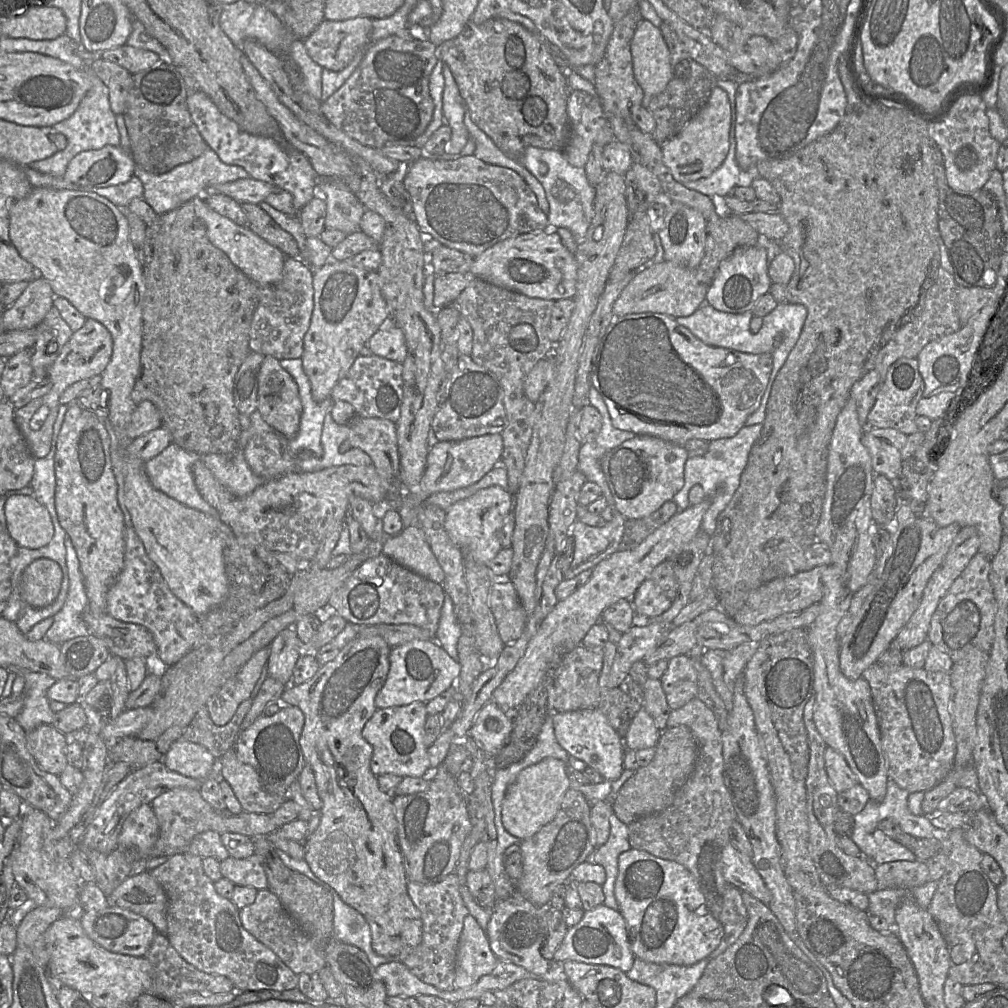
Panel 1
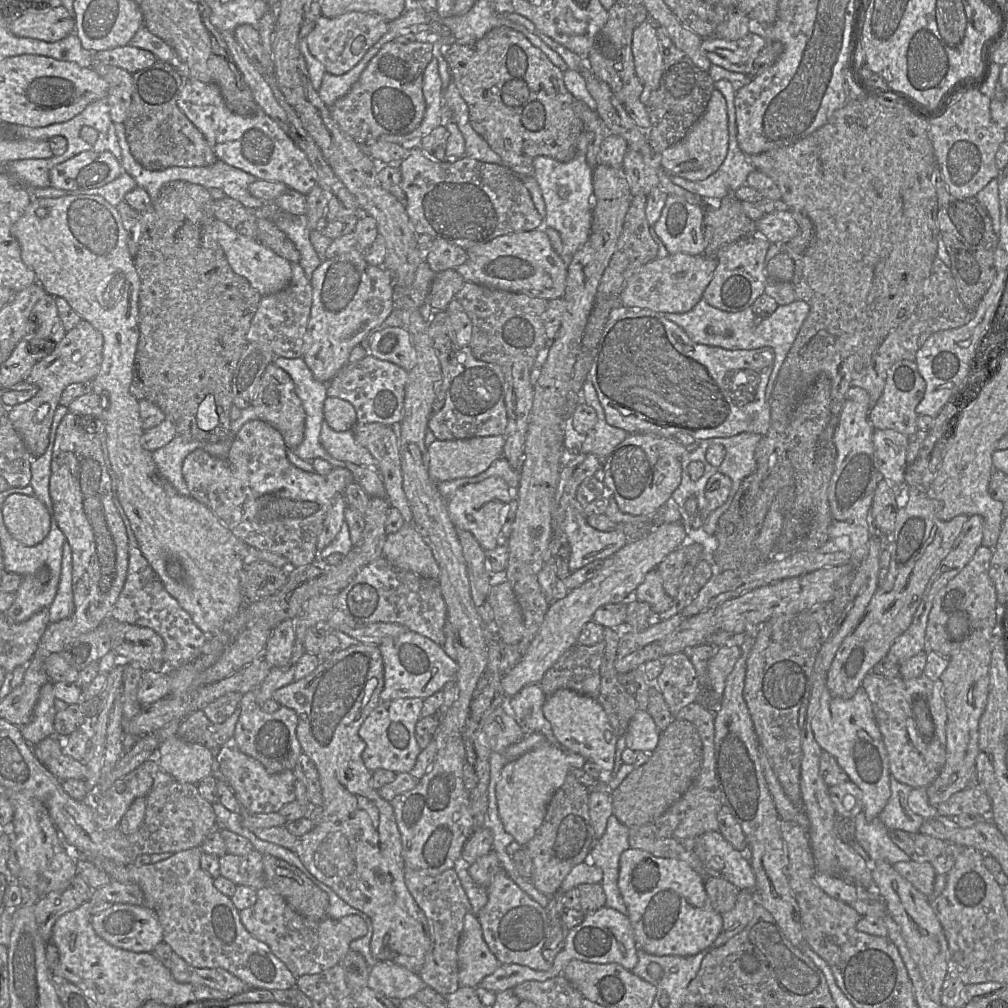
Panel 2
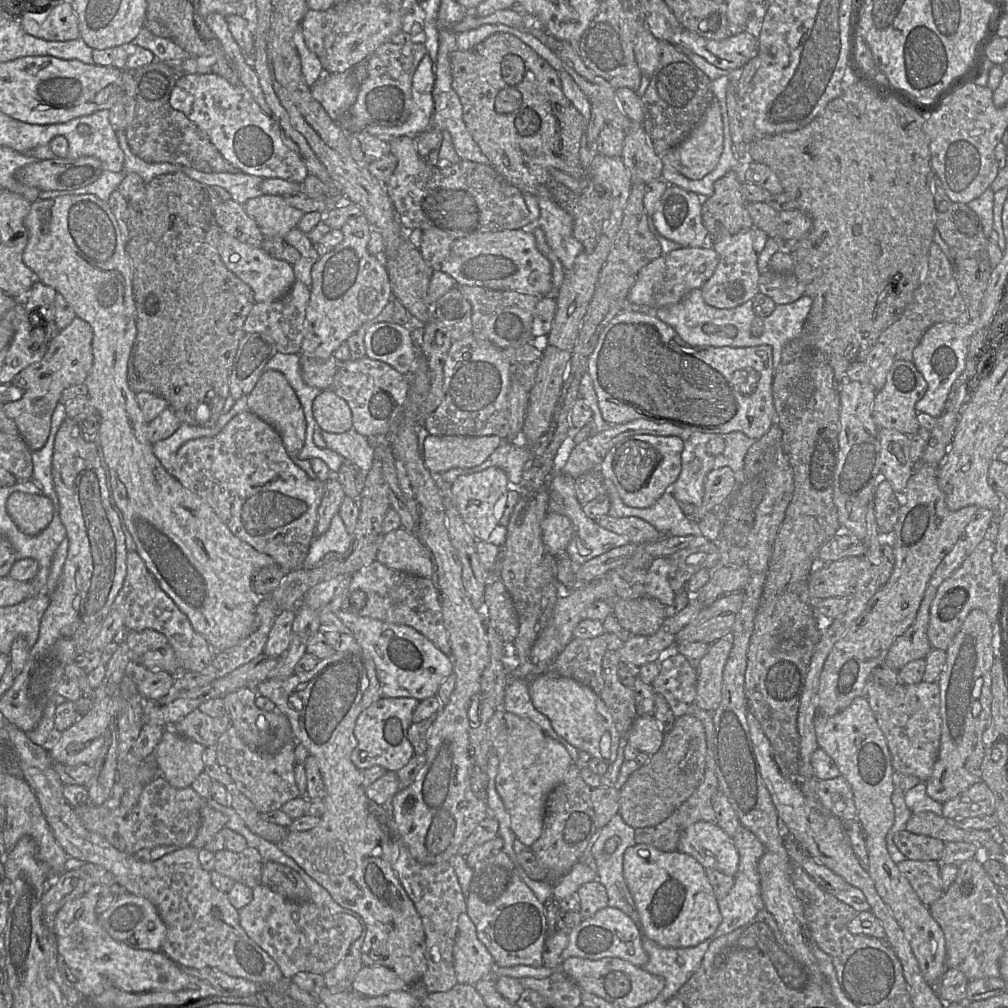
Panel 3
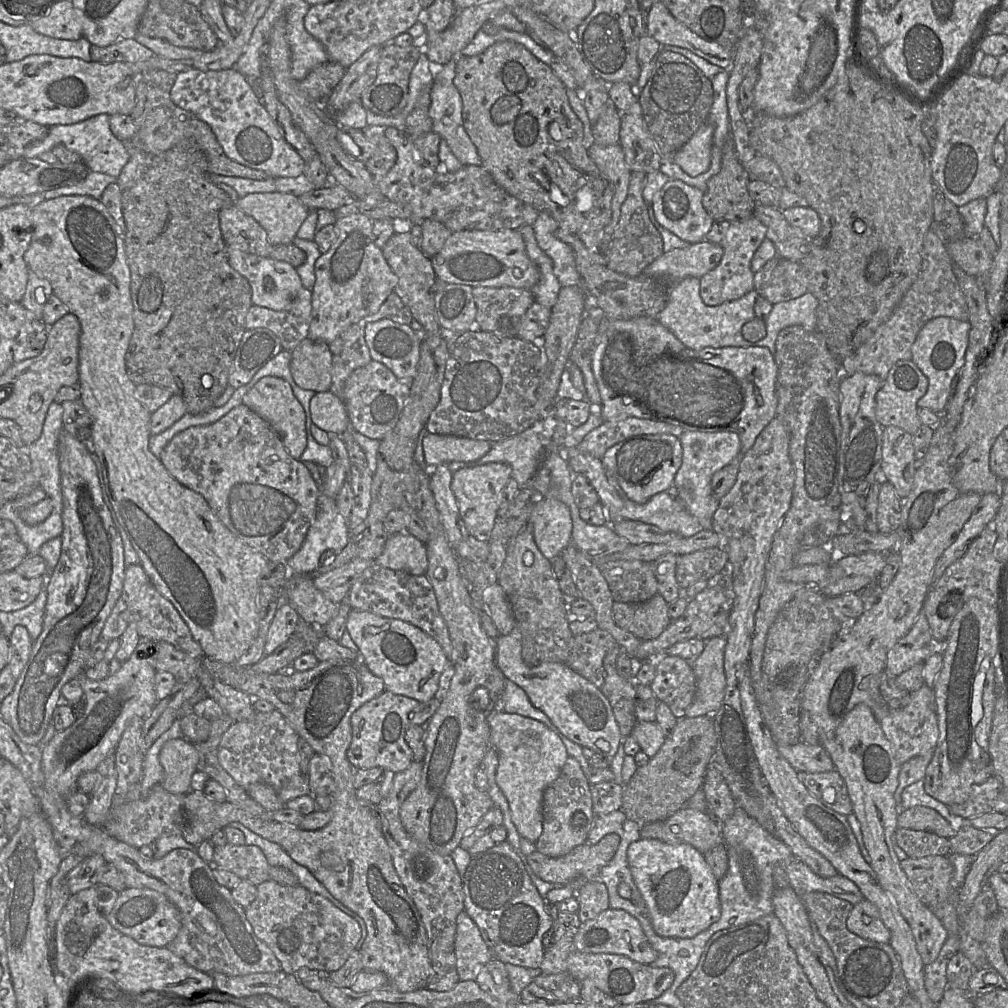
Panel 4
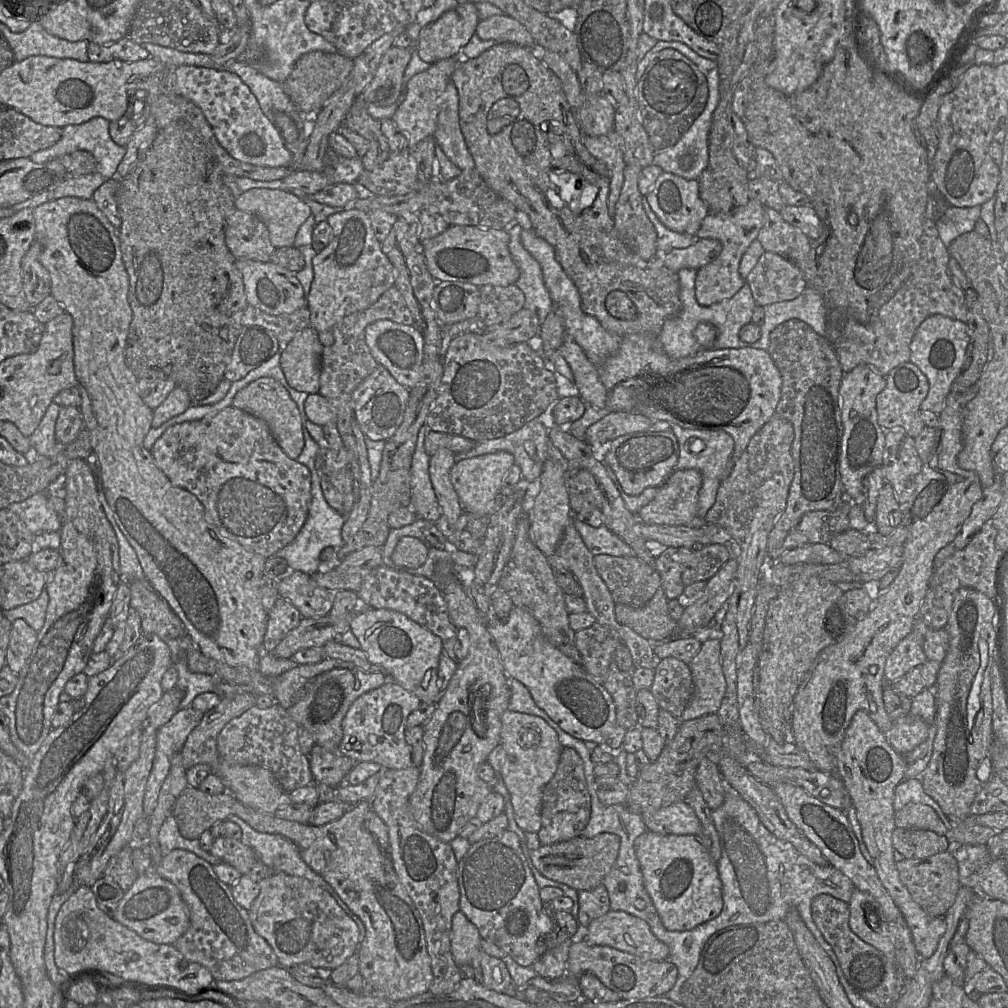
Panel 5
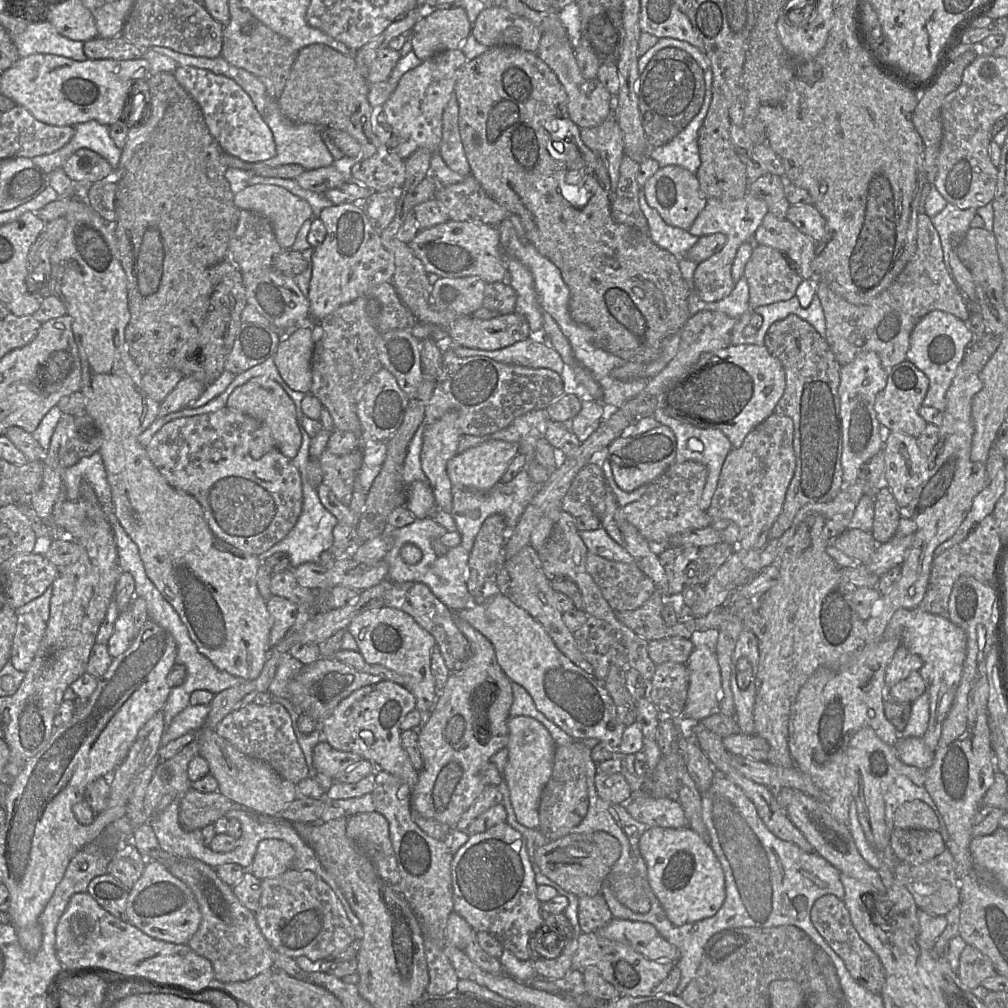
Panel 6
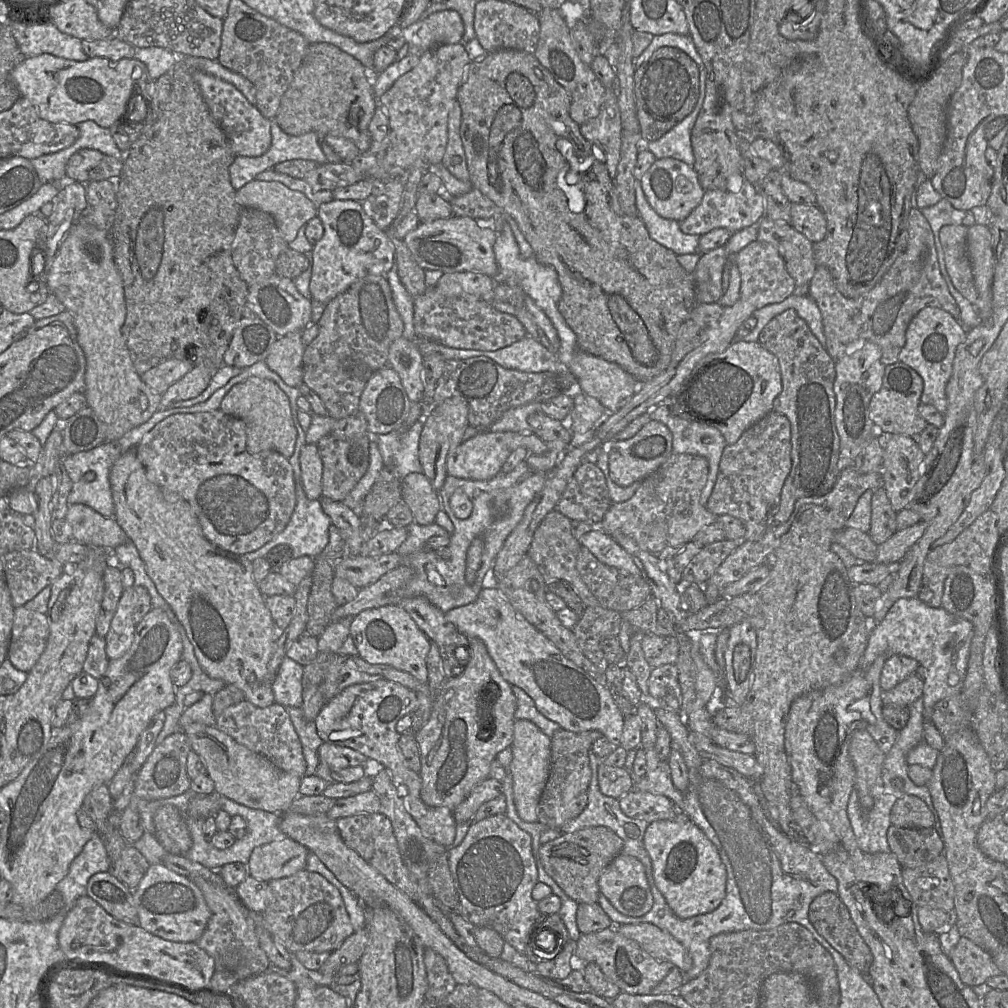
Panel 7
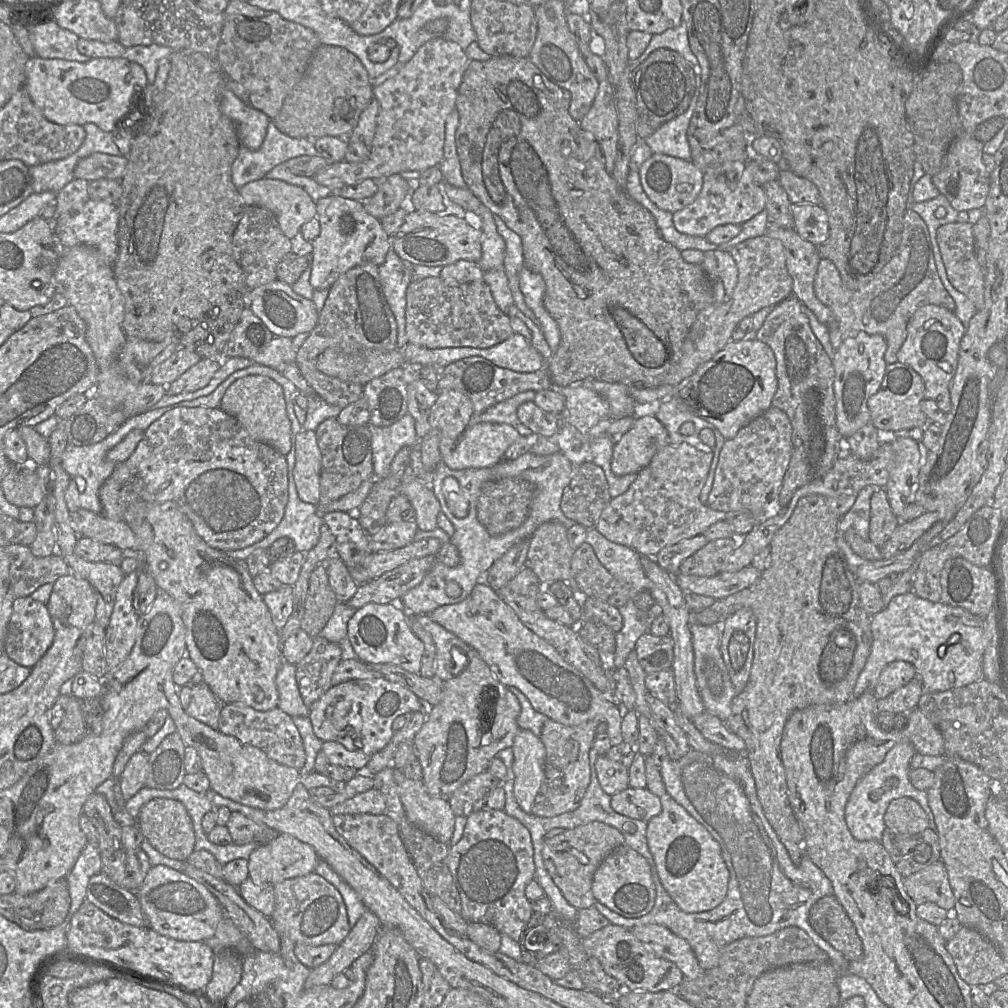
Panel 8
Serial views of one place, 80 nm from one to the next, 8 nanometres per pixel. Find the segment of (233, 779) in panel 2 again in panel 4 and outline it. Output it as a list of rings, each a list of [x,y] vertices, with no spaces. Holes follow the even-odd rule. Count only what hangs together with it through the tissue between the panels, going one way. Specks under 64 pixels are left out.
[[[276,708],[271,712],[256,712],[253,720],[233,722],[224,732],[218,746],[218,760],[224,770],[234,781],[244,789],[254,783],[265,783],[274,788],[279,798],[288,802],[299,796],[310,793],[308,775],[300,769],[300,755],[298,751],[299,735],[289,721]]]

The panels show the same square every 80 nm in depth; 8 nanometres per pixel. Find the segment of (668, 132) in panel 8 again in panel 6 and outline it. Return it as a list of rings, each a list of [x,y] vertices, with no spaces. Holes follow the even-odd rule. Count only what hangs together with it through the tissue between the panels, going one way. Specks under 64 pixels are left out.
[[[711,69],[704,70],[705,98],[699,113],[693,120],[669,143],[651,149],[650,157],[656,160],[660,167],[677,165],[697,173],[701,163],[698,133],[711,103],[712,78]]]

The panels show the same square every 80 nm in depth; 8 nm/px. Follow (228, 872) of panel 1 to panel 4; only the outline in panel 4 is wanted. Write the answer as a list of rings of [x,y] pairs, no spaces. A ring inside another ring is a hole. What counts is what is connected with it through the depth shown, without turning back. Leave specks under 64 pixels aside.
[[[226,843],[214,847],[213,867],[236,874],[258,886],[269,880],[269,864],[262,850],[255,845],[232,845]]]

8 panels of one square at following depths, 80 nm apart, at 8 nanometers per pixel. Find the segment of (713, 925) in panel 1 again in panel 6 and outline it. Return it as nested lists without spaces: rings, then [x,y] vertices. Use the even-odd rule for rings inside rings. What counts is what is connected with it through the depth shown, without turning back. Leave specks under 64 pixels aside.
[[[689,826],[650,827],[641,836],[639,850],[645,860],[649,885],[668,919],[676,926],[715,915],[725,900],[725,876],[713,849]]]

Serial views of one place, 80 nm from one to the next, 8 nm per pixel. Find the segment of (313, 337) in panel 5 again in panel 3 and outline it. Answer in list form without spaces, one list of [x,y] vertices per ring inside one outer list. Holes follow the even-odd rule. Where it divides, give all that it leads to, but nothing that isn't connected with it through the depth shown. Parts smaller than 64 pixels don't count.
[[[300,355],[301,375],[304,382],[322,391],[331,388],[339,363],[334,357],[315,359]]]

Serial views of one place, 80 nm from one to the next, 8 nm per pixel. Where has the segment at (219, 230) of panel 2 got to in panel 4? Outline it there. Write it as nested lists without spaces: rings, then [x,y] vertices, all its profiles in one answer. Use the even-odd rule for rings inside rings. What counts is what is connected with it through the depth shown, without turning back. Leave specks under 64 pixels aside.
[[[227,246],[227,254],[230,266],[248,281],[251,287],[253,305],[275,311],[284,310],[302,288],[302,282],[296,268],[287,262],[275,260],[271,257],[261,257],[231,246]]]

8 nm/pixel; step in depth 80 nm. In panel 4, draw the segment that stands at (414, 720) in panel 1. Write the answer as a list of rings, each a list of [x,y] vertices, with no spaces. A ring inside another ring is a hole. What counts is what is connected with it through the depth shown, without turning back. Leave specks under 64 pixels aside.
[[[384,690],[359,707],[350,718],[352,741],[347,751],[347,758],[354,768],[380,767],[393,773],[408,768],[413,761],[412,750],[405,741],[405,732],[410,726],[408,713],[419,704],[415,699]]]

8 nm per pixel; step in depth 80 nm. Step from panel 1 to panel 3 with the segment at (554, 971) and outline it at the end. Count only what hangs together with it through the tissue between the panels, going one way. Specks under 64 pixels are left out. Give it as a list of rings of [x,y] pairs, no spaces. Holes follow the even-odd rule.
[[[504,852],[488,857],[473,869],[466,899],[466,913],[476,927],[478,939],[492,955],[496,966],[542,967],[546,940],[545,907],[519,876],[515,863]]]

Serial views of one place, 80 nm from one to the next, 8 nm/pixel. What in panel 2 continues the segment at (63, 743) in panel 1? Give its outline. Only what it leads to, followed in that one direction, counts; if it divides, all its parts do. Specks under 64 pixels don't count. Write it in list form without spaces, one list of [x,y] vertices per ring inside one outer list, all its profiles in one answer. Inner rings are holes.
[[[57,735],[46,737],[33,747],[33,751],[40,762],[60,781],[86,779],[85,763],[66,755],[62,750],[62,741]]]

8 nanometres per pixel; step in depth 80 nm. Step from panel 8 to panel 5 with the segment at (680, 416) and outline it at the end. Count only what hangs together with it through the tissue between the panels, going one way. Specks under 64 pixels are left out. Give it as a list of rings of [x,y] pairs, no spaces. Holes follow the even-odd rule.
[[[671,423],[671,429],[679,443],[676,469],[696,469],[702,475],[702,485],[698,497],[698,516],[705,518],[715,503],[721,475],[734,451],[734,440],[722,430],[695,430],[676,423]]]

